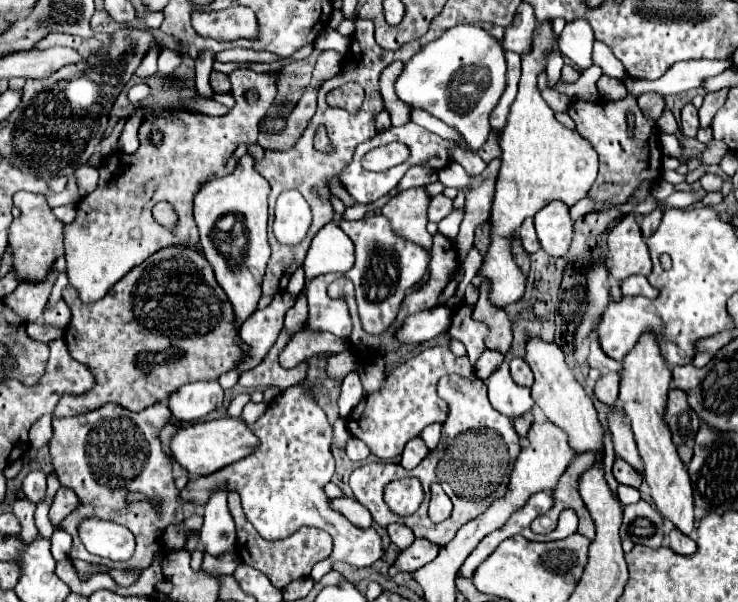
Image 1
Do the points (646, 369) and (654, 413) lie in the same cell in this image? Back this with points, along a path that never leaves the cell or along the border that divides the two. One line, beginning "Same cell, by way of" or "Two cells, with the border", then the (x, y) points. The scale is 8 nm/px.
Same cell, by way of (652, 391)

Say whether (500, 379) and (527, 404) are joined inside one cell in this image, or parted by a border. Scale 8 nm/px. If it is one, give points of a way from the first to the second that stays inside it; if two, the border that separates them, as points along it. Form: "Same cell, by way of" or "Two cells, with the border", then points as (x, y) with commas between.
Same cell, by way of (511, 390)

